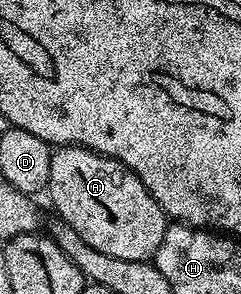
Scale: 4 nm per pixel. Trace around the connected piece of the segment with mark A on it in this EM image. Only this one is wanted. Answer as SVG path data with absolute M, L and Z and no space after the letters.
M60 146L51 156L46 193L51 194L51 202L55 205L54 213L63 218L90 247L99 252L117 256L122 260L150 262L154 259L157 248L161 248L161 240L167 231L169 219L157 204L157 200L149 196L139 177L116 158L106 158L103 154L87 150L83 146Z

